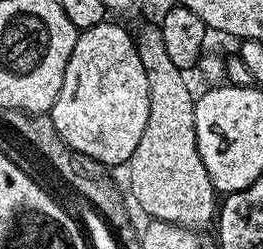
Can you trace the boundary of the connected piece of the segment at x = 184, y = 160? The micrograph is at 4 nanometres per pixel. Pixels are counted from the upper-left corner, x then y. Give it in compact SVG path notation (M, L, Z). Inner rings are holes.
M145 25L134 33L133 39L141 66L145 66L145 78L149 78L149 122L145 122L145 134L141 134L137 150L121 166L123 184L147 218L207 230L217 216L217 193L197 150L196 93L191 93L183 77L184 69L169 59L158 26Z

